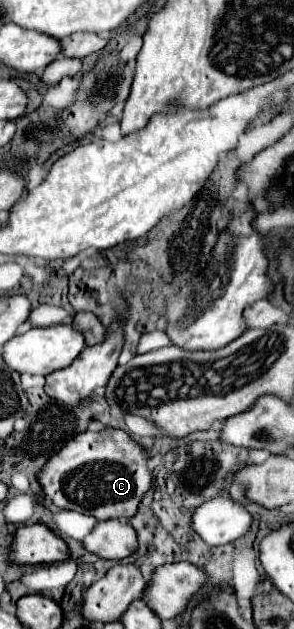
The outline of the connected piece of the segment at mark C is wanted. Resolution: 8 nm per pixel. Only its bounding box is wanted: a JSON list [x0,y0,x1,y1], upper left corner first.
[38,428,152,520]

